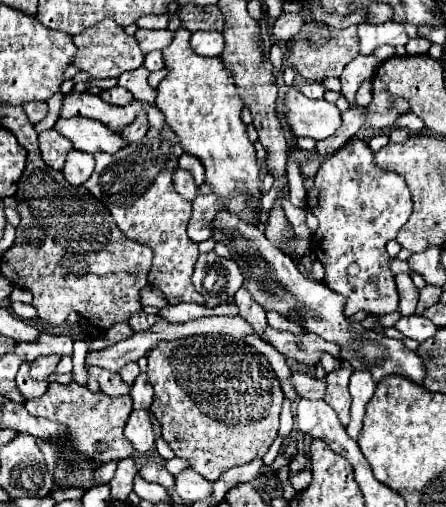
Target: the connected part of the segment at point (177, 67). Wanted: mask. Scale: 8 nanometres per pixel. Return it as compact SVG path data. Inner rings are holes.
M178 28L174 32L174 40L168 48L162 50L164 68L168 70L166 78L156 88L156 106L162 110L166 124L176 132L184 150L196 158L206 168L206 184L220 198L226 200L226 210L240 214L244 222L258 224L258 212L250 208L250 202L258 202L258 198L246 198L242 190L236 186L244 182L252 194L260 192L260 176L256 164L256 150L246 134L246 124L240 120L240 108L244 108L242 98L236 92L234 78L230 70L224 66L220 56L204 58L198 56L190 46L190 32L186 28Z

